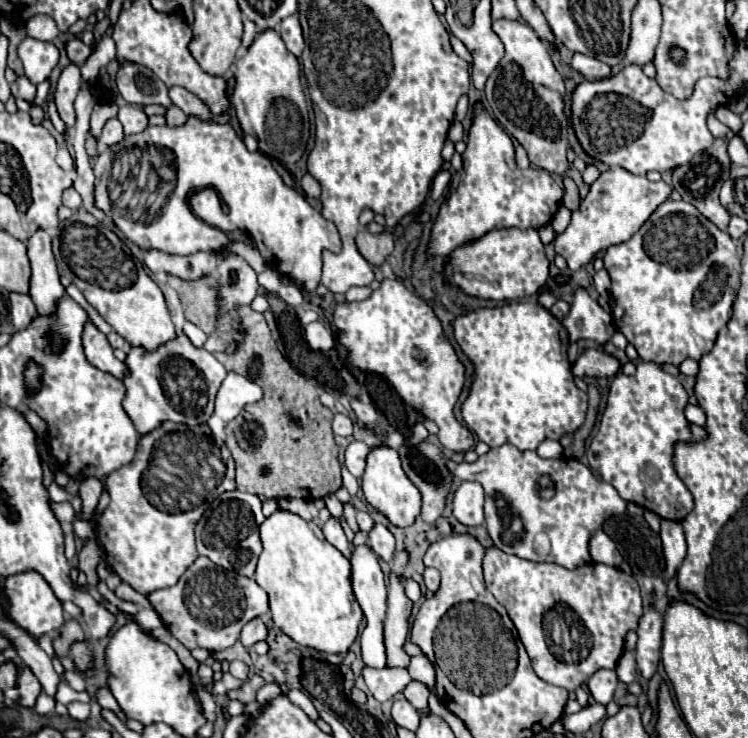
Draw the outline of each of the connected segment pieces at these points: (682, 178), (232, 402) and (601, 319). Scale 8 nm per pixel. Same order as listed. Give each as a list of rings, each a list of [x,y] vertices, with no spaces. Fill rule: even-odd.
[[[715,138],[713,146],[709,150],[699,152],[689,164],[677,166],[673,170],[673,176],[671,176],[671,186],[681,194],[681,198],[685,202],[693,204],[719,230],[727,230],[727,224],[729,224],[729,212],[719,202],[719,190],[729,176],[729,168],[731,168],[731,160],[729,160],[729,154],[727,154],[727,140]]]
[[[229,372],[227,378],[223,380],[219,392],[217,392],[215,414],[221,420],[231,422],[243,410],[245,404],[257,402],[261,398],[263,398],[263,390],[257,384],[253,384],[245,376]]]
[[[585,288],[575,292],[575,300],[571,304],[569,316],[563,320],[563,326],[569,332],[569,338],[575,342],[579,338],[595,340],[597,344],[607,344],[615,334],[613,318],[605,312],[597,300],[593,300]]]

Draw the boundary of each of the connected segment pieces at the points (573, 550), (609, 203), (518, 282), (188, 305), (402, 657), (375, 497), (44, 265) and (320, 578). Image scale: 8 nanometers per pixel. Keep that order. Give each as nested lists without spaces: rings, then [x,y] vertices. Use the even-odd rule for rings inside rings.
[[[509,444],[491,448],[487,454],[479,456],[473,464],[455,464],[447,462],[449,470],[459,480],[473,480],[479,482],[485,490],[485,522],[493,546],[507,554],[515,554],[525,560],[533,562],[555,562],[565,568],[579,568],[591,562],[589,556],[589,540],[607,520],[607,516],[623,514],[627,510],[627,502],[617,494],[617,490],[609,484],[599,480],[591,468],[581,464],[573,458],[557,458],[557,460],[543,460],[537,452],[521,452]],[[541,476],[549,476],[555,482],[555,496],[551,500],[543,500],[537,494],[537,480]],[[503,496],[511,510],[523,522],[523,536],[513,544],[505,544],[501,540],[503,532],[503,518],[497,510],[495,498]]]
[[[609,168],[601,172],[601,176],[591,184],[591,192],[581,202],[581,208],[573,212],[569,228],[555,236],[555,252],[567,260],[569,270],[575,272],[583,268],[597,252],[607,250],[611,244],[629,240],[653,214],[653,210],[669,198],[669,194],[671,186],[663,180],[651,182],[645,176],[625,172],[625,168]]]
[[[493,230],[483,238],[455,250],[451,264],[445,268],[447,282],[455,282],[467,294],[491,300],[533,296],[545,288],[549,280],[549,260],[545,258],[545,246],[541,244],[537,230]]]
[[[203,276],[195,282],[183,282],[179,278],[171,280],[171,286],[177,290],[185,318],[197,324],[203,332],[211,334],[217,328],[217,278]]]
[[[397,552],[391,564],[391,584],[387,596],[387,618],[385,618],[385,654],[387,668],[407,668],[409,654],[403,650],[409,632],[411,600],[403,592],[403,566],[407,564],[407,554]]]
[[[375,448],[375,450],[369,452],[369,456],[367,456],[367,468],[365,468],[365,474],[363,474],[363,494],[365,494],[367,502],[375,510],[379,510],[381,514],[385,514],[387,520],[393,526],[409,528],[415,522],[415,518],[419,516],[421,494],[411,484],[411,480],[405,476],[405,472],[401,468],[399,454],[393,448]]]
[[[37,230],[27,244],[27,254],[31,260],[31,290],[29,296],[43,316],[53,316],[57,312],[57,300],[67,292],[59,282],[59,272],[51,252],[51,238],[45,230]]]
[[[277,510],[261,524],[263,552],[255,582],[267,592],[275,626],[301,646],[345,654],[359,634],[363,612],[351,588],[351,564],[333,548],[313,520]]]

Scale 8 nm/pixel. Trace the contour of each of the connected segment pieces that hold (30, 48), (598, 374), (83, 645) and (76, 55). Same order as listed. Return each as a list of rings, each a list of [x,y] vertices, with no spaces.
[[[26,36],[17,49],[25,74],[33,84],[43,82],[59,62],[59,50],[51,42]]]
[[[589,348],[585,350],[573,364],[571,364],[571,372],[573,376],[595,376],[595,378],[609,378],[615,376],[619,370],[619,362],[605,354],[599,348]]]
[[[75,642],[71,646],[71,658],[75,660],[75,664],[81,672],[87,672],[87,668],[91,666],[91,652],[87,648],[87,642]]]
[[[73,36],[69,42],[67,42],[67,56],[73,64],[77,66],[83,66],[85,60],[91,56],[91,48],[85,46],[77,36]]]

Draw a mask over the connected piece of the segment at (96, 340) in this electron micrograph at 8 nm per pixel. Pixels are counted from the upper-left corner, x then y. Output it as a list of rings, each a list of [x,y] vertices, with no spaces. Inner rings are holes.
[[[91,320],[85,322],[81,342],[83,342],[83,350],[85,350],[87,360],[89,360],[95,368],[113,374],[113,376],[119,378],[119,380],[123,378],[123,374],[127,372],[125,364],[113,356],[113,348],[109,346],[107,336],[105,336],[103,332],[99,332],[99,328],[97,328]]]

